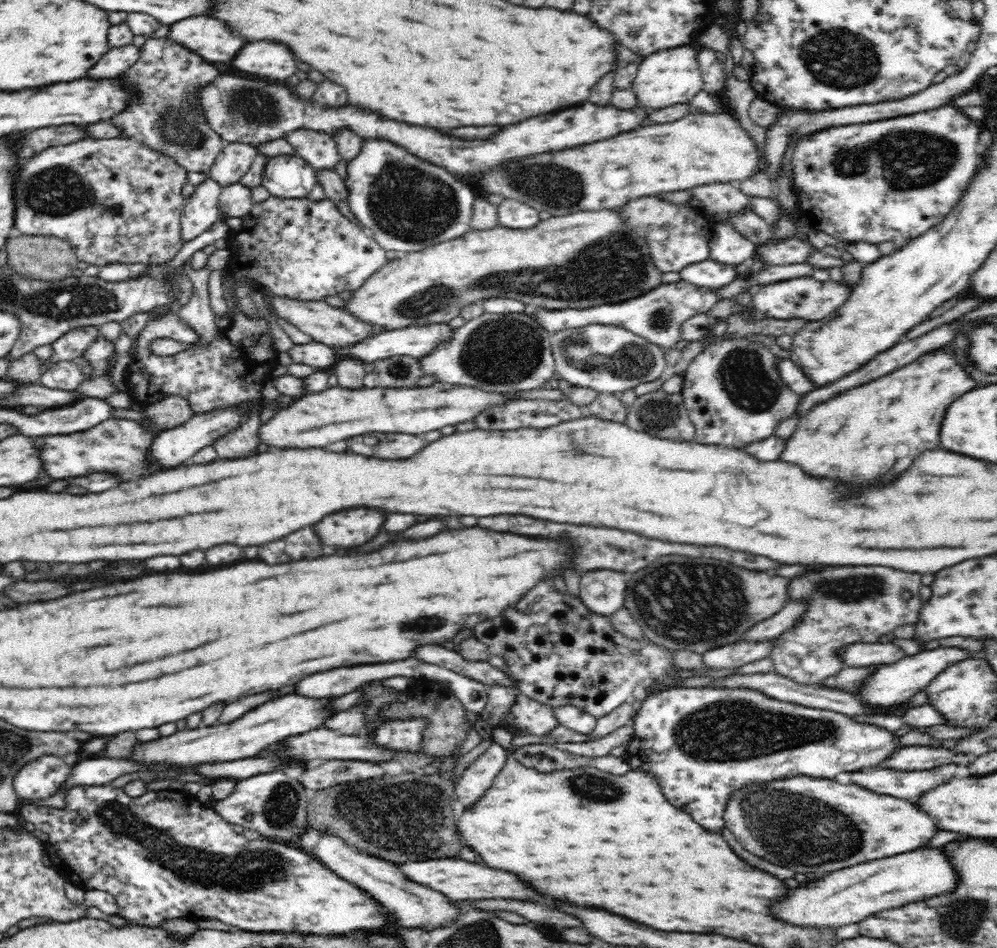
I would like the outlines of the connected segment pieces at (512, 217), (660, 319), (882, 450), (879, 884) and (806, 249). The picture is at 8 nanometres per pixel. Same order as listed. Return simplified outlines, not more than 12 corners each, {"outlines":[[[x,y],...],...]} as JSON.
{"outlines":[[[503,199],[497,206],[498,224],[530,229],[540,221],[539,210]],[[687,280],[596,308],[548,310],[494,297],[492,314],[530,315],[550,334],[607,324],[672,350],[681,324],[722,300]],[[948,350],[812,406],[780,460],[886,484],[978,384]],[[942,848],[826,874],[772,904],[830,928],[957,890]],[[797,237],[759,245],[768,265],[804,263],[818,249]]]}

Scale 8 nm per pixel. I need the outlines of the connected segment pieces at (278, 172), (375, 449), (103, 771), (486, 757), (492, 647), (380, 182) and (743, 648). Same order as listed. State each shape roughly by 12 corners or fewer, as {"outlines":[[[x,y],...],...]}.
{"outlines":[[[301,157],[271,158],[262,186],[280,198],[308,197],[317,170]],[[374,433],[346,439],[346,450],[386,460],[408,458],[423,436]],[[94,758],[72,766],[56,794],[102,786],[146,770],[140,763]],[[493,742],[455,784],[458,806],[472,806],[506,764]],[[552,582],[474,638],[519,693],[598,721],[664,678],[625,638]],[[384,140],[348,161],[347,202],[385,251],[472,230],[477,189]],[[737,641],[702,653],[704,668],[742,668],[766,658],[770,642]]]}

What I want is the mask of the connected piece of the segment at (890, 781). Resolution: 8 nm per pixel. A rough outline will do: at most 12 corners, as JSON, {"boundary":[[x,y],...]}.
{"boundary":[[961,764],[912,772],[882,765],[851,772],[876,794],[912,801],[946,784]]}

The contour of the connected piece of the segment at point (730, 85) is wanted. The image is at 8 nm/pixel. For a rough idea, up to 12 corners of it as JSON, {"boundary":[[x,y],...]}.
{"boundary":[[728,78],[723,93],[734,118],[762,148],[766,129],[748,114],[757,98],[749,81]]}

